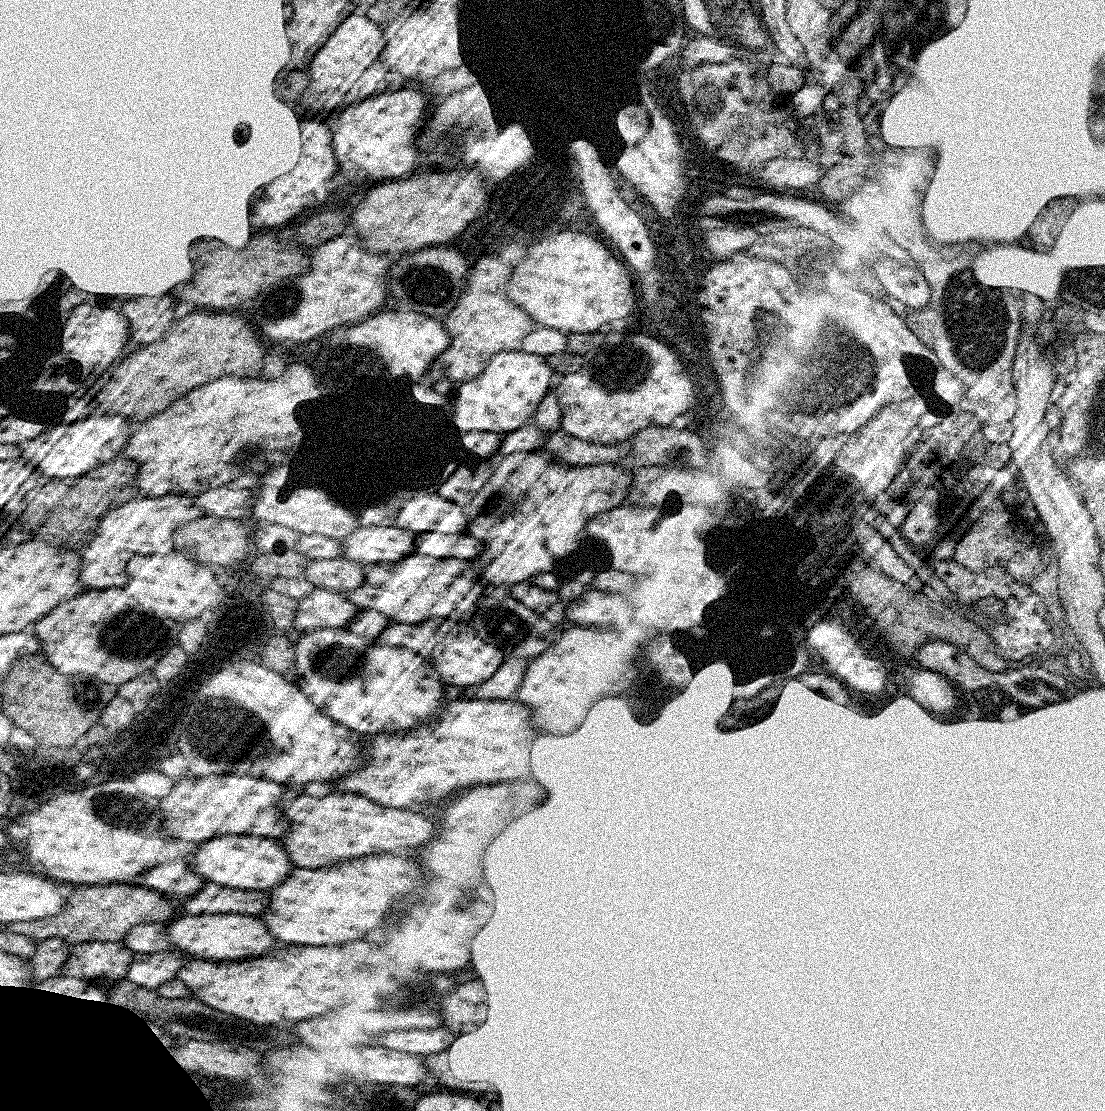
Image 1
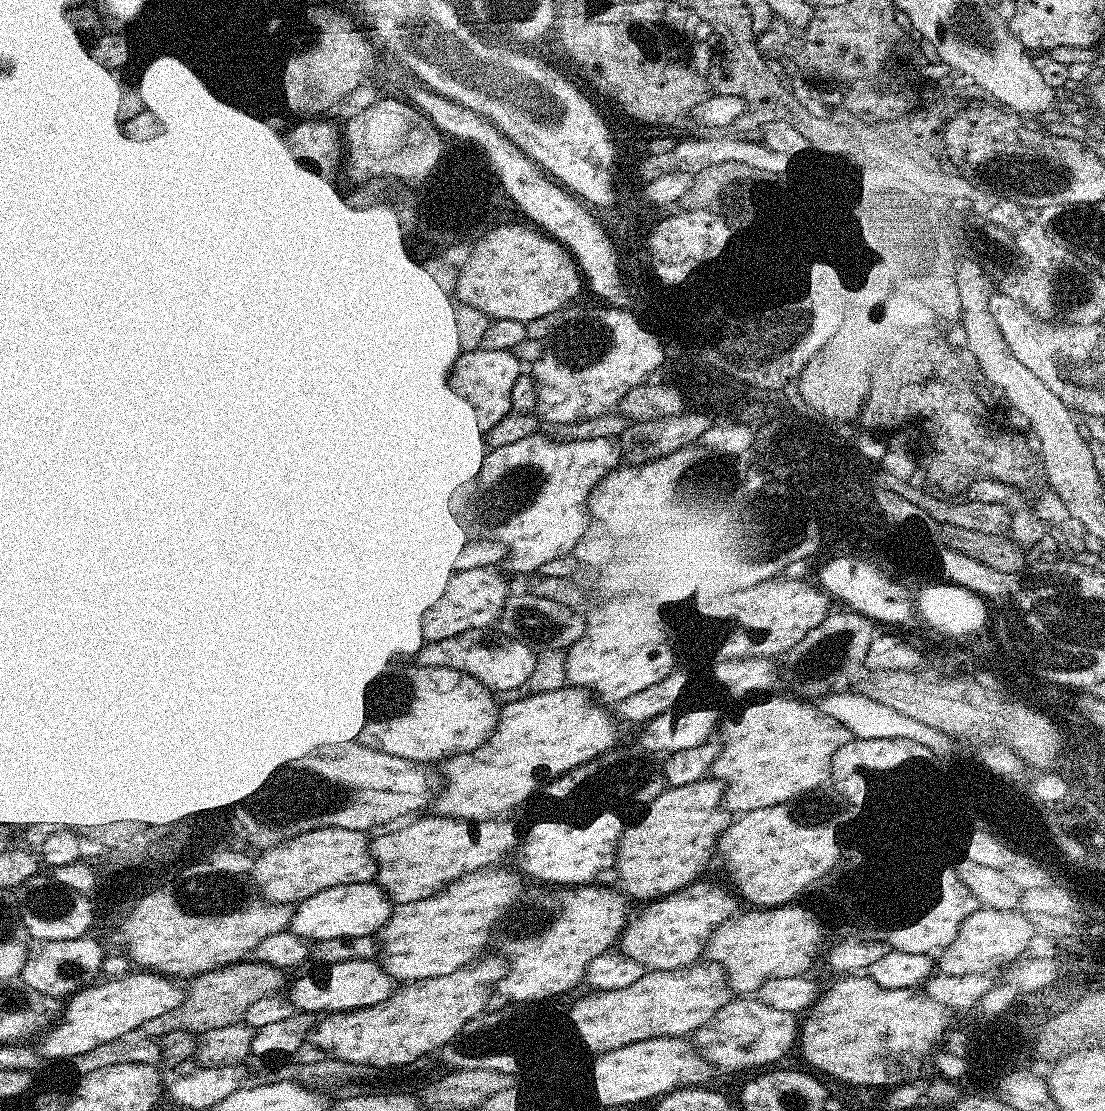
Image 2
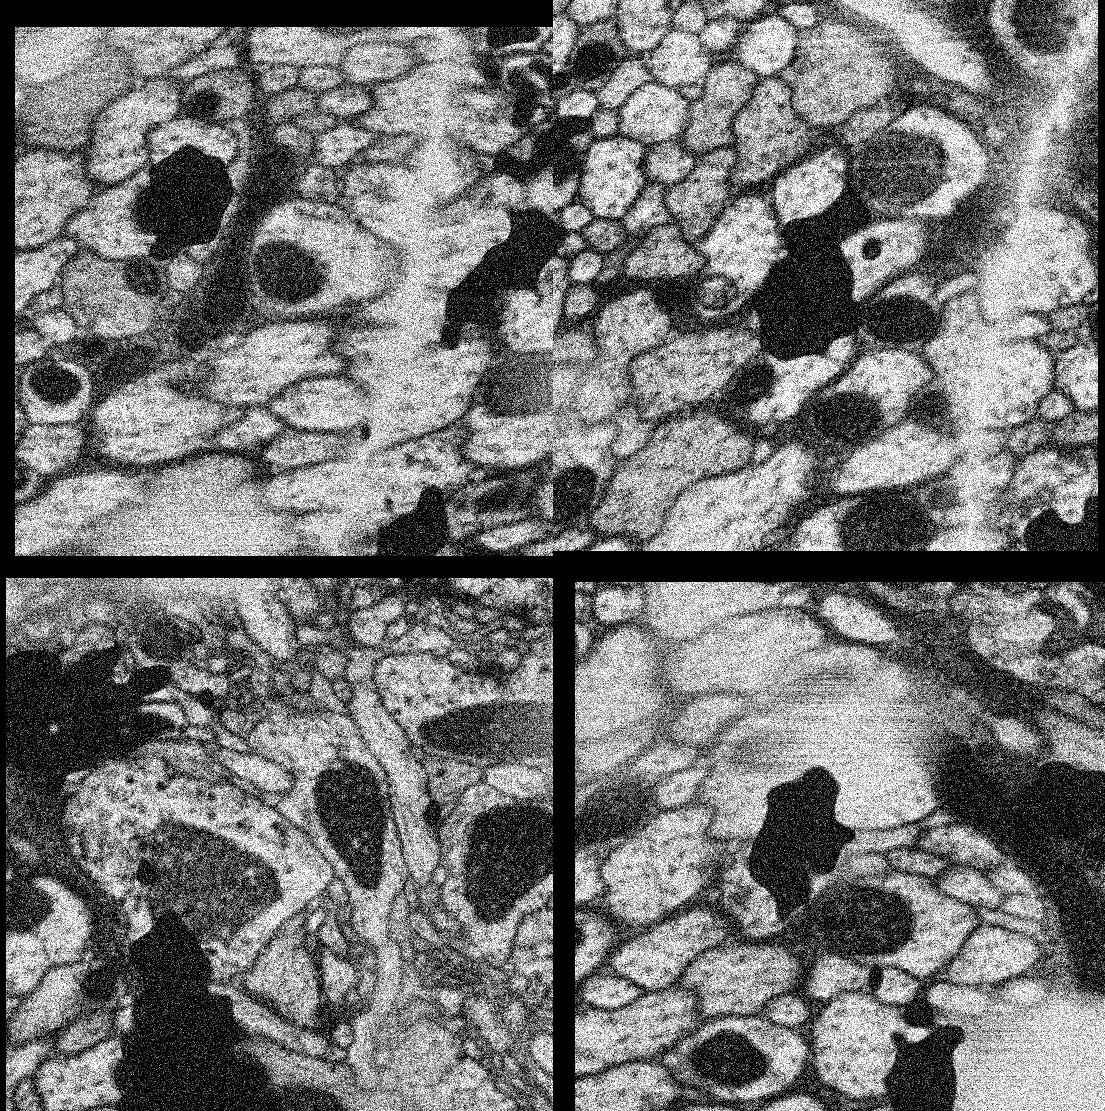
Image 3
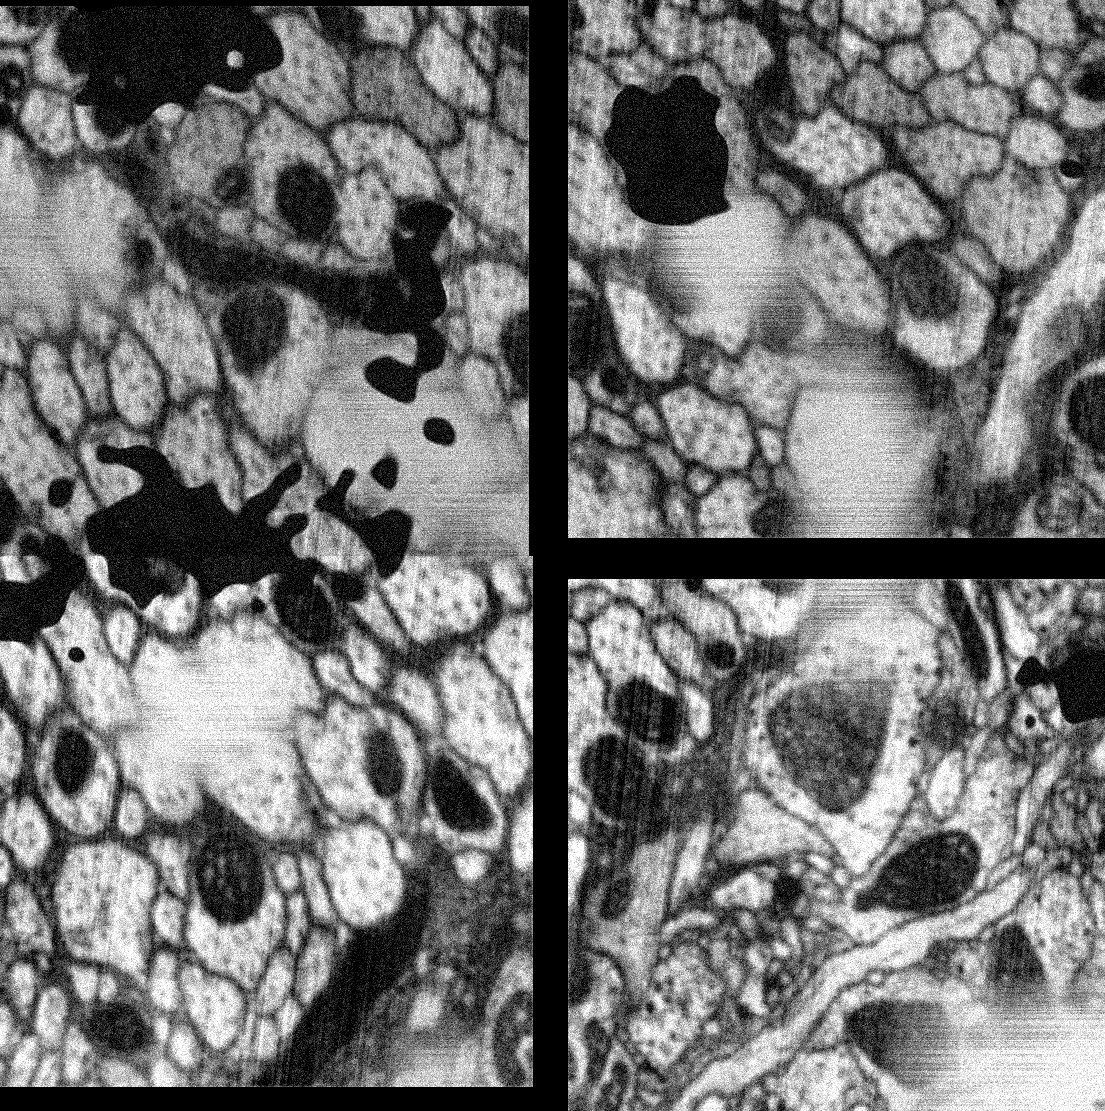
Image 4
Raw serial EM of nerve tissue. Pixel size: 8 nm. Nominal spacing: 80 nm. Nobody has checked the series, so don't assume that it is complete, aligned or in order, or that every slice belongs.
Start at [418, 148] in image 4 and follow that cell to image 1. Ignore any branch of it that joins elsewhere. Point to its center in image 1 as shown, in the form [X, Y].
[145, 526]

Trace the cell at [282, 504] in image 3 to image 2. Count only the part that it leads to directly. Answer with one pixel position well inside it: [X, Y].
[354, 984]

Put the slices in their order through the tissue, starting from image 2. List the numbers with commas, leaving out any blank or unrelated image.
2, 1, 4, 3

